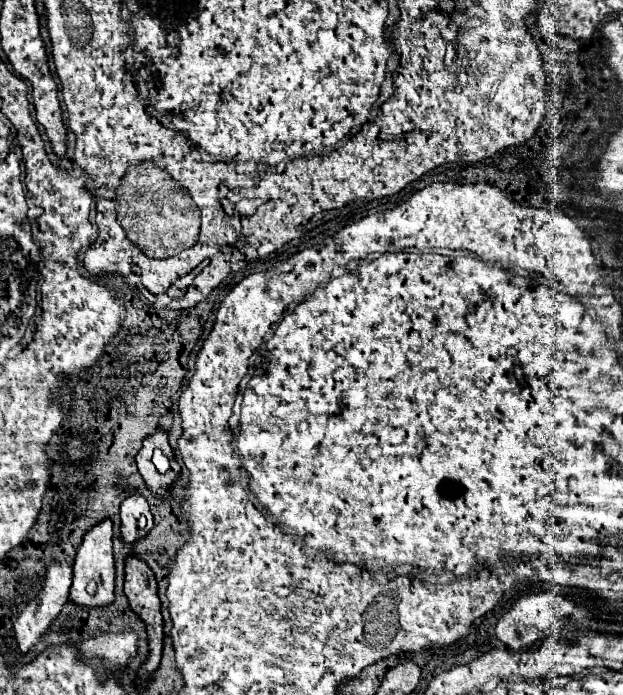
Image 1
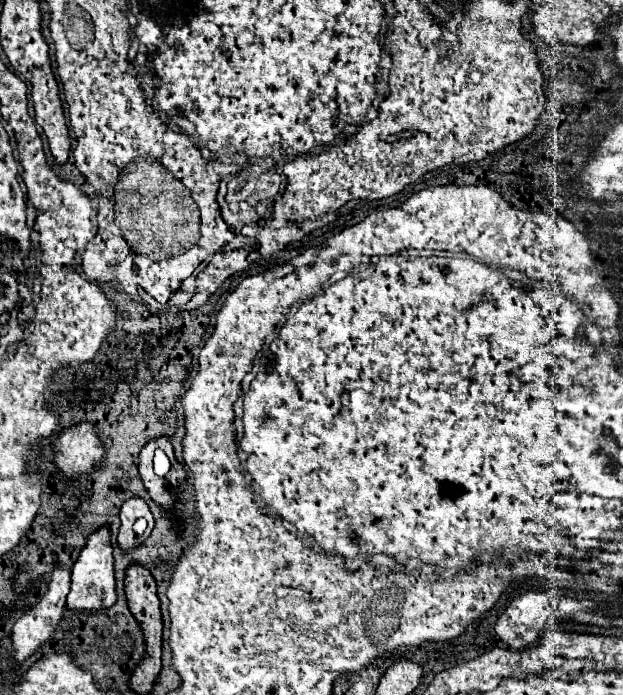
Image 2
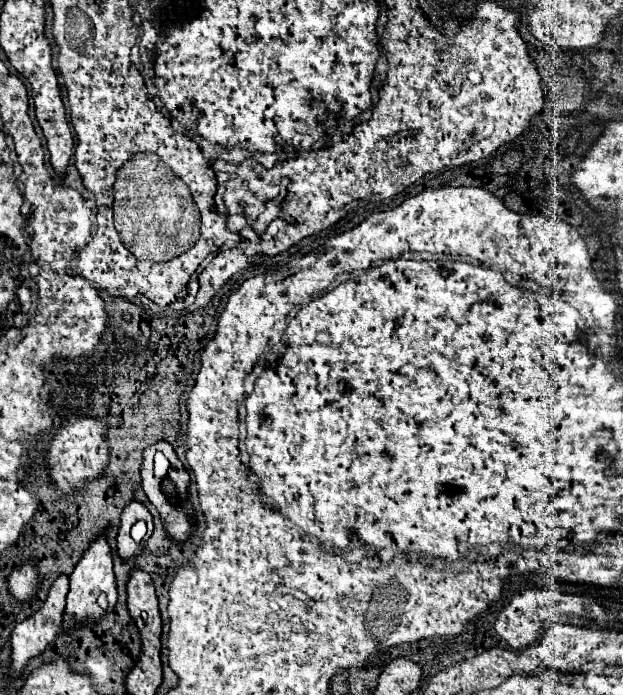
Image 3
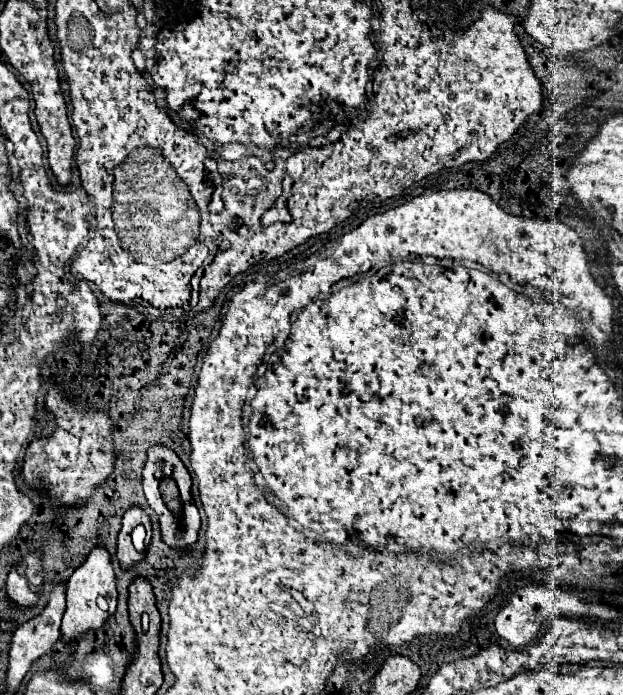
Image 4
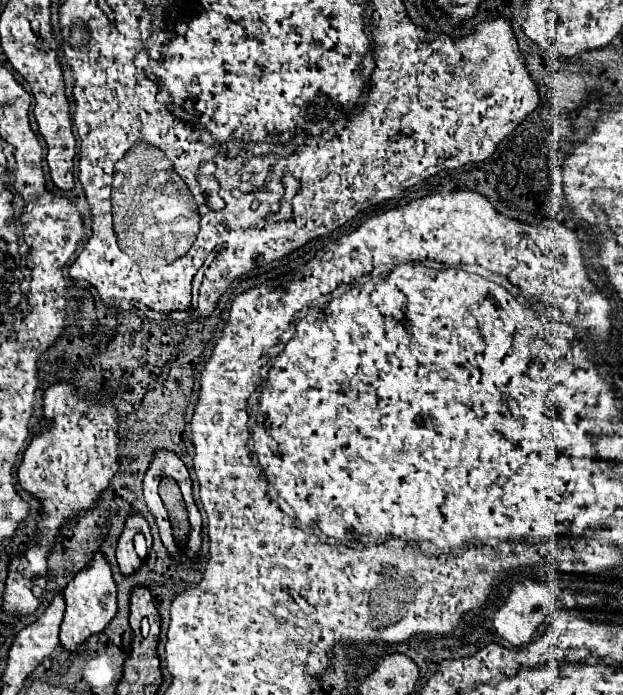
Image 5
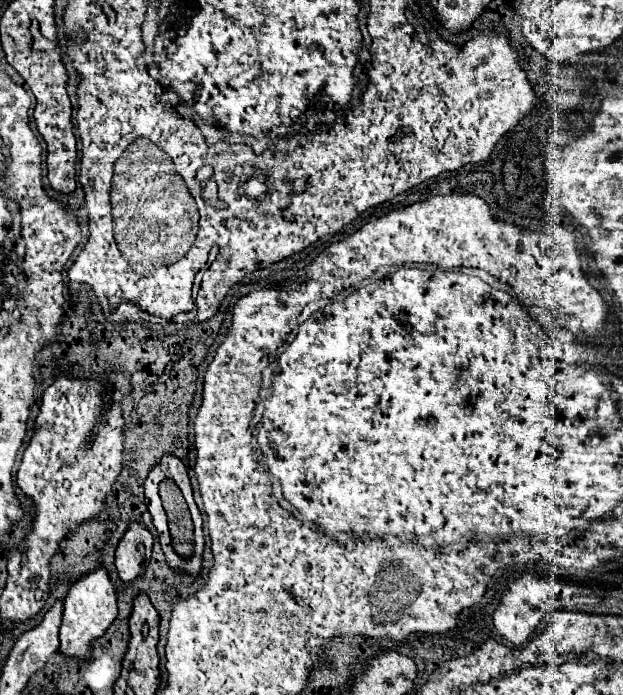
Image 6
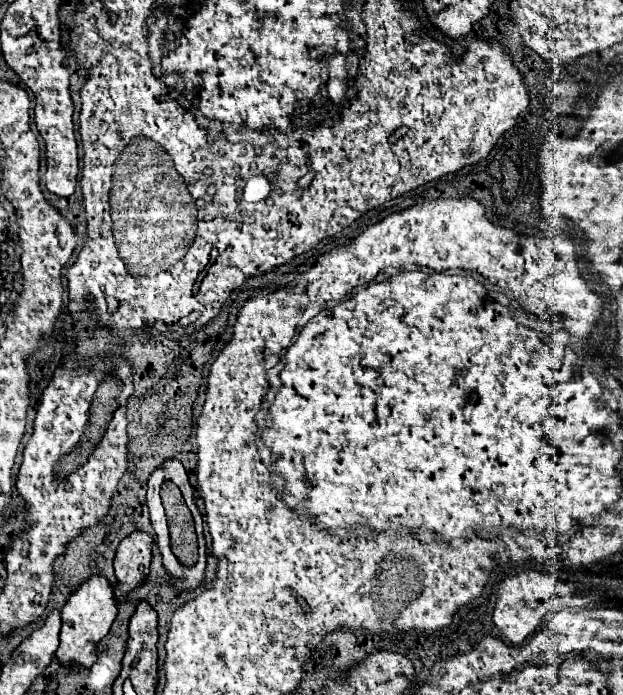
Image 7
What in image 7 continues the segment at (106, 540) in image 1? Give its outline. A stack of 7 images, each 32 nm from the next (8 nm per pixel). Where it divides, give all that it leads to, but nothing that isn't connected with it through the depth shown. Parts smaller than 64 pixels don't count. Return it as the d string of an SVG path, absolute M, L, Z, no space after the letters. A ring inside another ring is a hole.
M90 576L76 588L76 592L70 594L68 602L62 608L62 630L60 630L60 646L56 650L56 656L64 664L78 664L78 666L90 666L96 662L96 644L102 640L114 618L118 614L116 598L114 598L114 586L106 580L106 576Z

